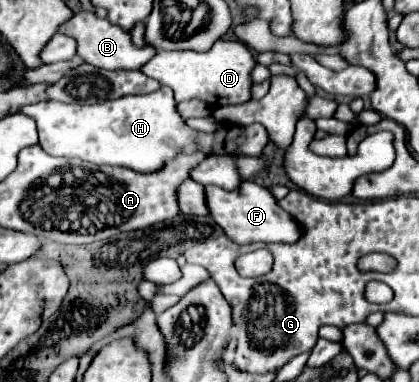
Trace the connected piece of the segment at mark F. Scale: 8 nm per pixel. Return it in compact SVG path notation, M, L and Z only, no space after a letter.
M247 180L239 190L227 192L217 186L207 186L207 206L215 222L225 230L225 234L237 244L253 244L253 242L281 242L291 244L303 236L299 222L291 214L287 214L271 194L271 190Z

